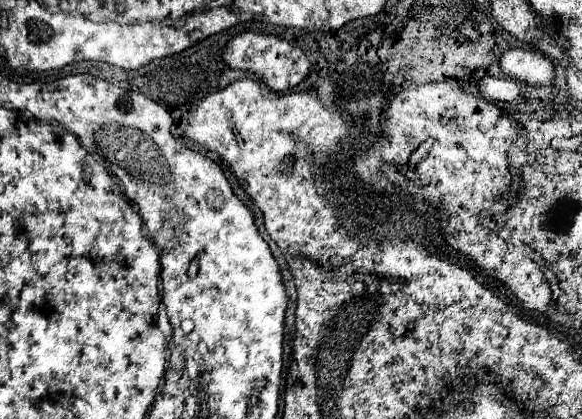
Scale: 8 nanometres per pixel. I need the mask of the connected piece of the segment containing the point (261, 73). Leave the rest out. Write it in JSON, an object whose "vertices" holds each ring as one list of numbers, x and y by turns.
{"vertices":[[253,31,241,33,235,39,231,39,225,47,223,59,229,63,231,69,243,69,243,71,255,73,273,91,287,91,287,89,299,85,301,81,307,79,309,69,311,69,311,61,297,45,293,45,285,39,279,39,279,37,273,37,273,35,261,35,261,33,253,33]]}

